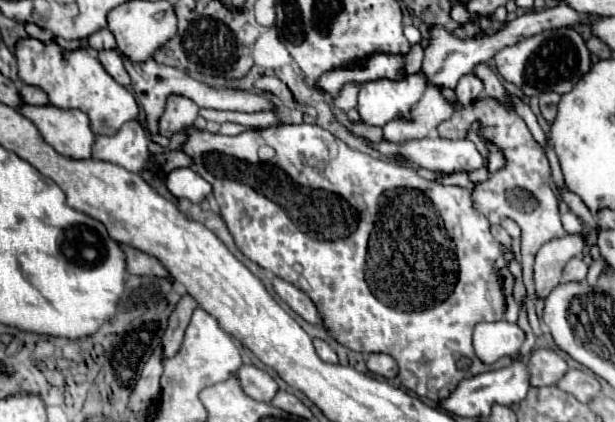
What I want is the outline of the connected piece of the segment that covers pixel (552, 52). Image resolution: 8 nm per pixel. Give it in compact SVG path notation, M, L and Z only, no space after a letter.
M574 28L544 30L518 42L516 46L506 46L496 54L496 70L506 80L518 86L524 96L540 96L542 92L566 94L580 80L584 72L590 70L590 52L582 36Z

